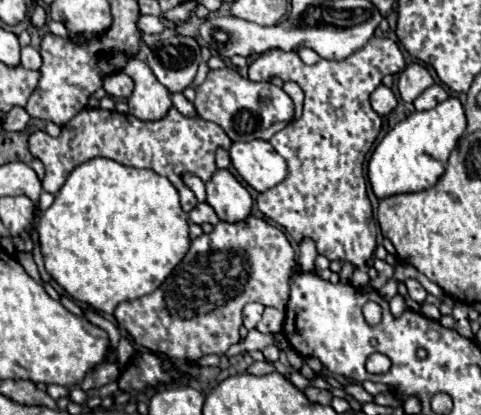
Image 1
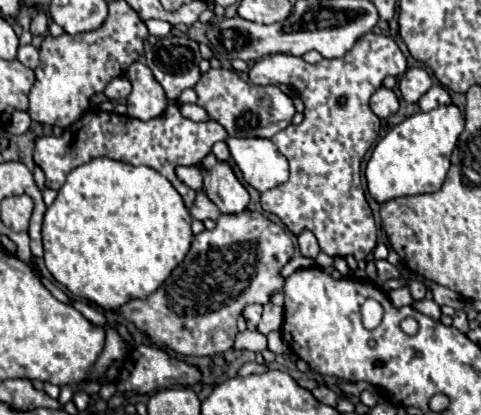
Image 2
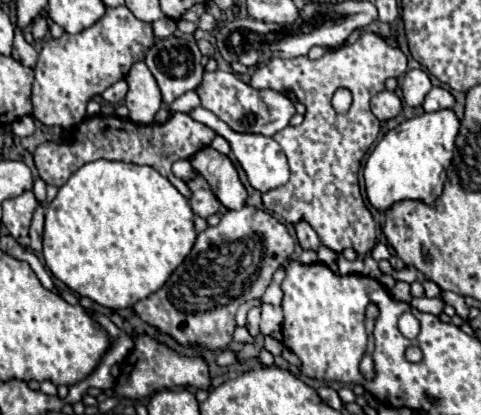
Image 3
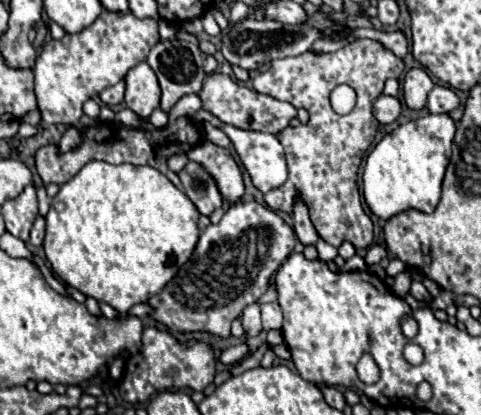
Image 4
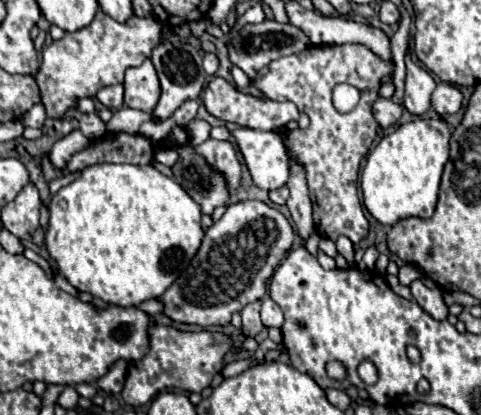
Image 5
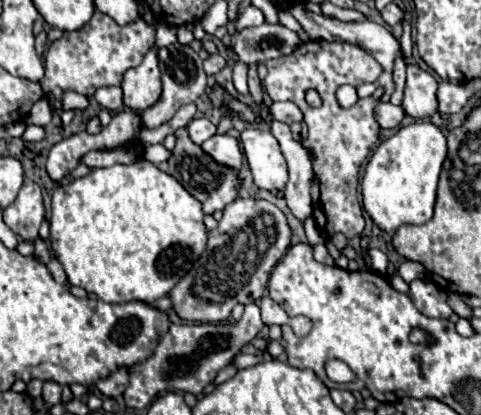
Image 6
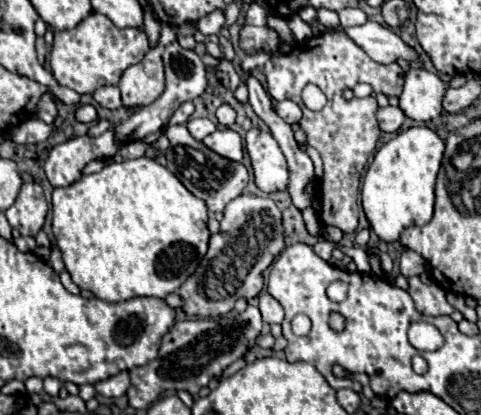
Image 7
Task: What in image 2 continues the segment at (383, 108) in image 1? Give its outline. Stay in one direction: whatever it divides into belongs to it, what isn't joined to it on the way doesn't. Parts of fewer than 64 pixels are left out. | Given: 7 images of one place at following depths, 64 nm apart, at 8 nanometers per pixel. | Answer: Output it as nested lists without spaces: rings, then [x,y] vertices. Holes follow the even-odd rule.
[[[380,88],[380,90],[376,90],[374,94],[372,94],[372,98],[370,98],[370,108],[372,108],[372,112],[378,116],[378,118],[388,118],[388,116],[392,116],[392,114],[396,114],[398,112],[398,98],[396,98],[396,94],[392,92],[392,90],[388,90],[388,88]]]

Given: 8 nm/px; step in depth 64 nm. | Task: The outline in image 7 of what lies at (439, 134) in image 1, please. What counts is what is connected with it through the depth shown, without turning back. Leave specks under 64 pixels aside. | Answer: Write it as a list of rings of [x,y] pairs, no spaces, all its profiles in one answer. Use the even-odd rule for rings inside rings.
[[[426,126],[398,132],[396,138],[378,148],[362,182],[362,206],[370,228],[384,242],[398,242],[408,226],[424,226],[434,210],[434,184],[444,154],[444,142]]]

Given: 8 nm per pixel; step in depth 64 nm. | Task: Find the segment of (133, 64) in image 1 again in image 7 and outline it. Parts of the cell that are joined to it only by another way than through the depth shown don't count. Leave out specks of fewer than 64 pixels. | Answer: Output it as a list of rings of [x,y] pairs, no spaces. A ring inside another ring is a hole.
[[[164,24],[160,44],[152,48],[142,58],[142,62],[130,66],[122,74],[118,88],[122,92],[124,106],[148,106],[164,92],[162,52],[164,52],[164,46],[170,44],[174,38],[176,38],[176,28]]]

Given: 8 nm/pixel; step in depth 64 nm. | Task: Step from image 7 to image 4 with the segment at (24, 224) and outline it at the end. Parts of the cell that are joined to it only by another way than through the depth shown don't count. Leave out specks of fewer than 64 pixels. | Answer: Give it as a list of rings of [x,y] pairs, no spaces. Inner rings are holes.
[[[30,184],[22,190],[22,194],[14,200],[8,200],[2,206],[2,216],[6,222],[6,230],[28,242],[30,228],[38,216],[38,200],[36,200],[36,188]]]

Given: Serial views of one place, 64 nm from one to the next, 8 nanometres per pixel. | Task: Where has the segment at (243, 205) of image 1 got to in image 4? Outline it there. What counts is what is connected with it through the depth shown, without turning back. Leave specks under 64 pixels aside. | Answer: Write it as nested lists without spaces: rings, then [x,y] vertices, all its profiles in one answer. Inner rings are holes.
[[[204,140],[204,144],[198,144],[196,148],[192,148],[192,152],[188,152],[188,158],[202,164],[214,176],[226,200],[230,202],[240,200],[240,196],[244,194],[242,172],[228,148],[222,148],[212,144],[210,140]]]

